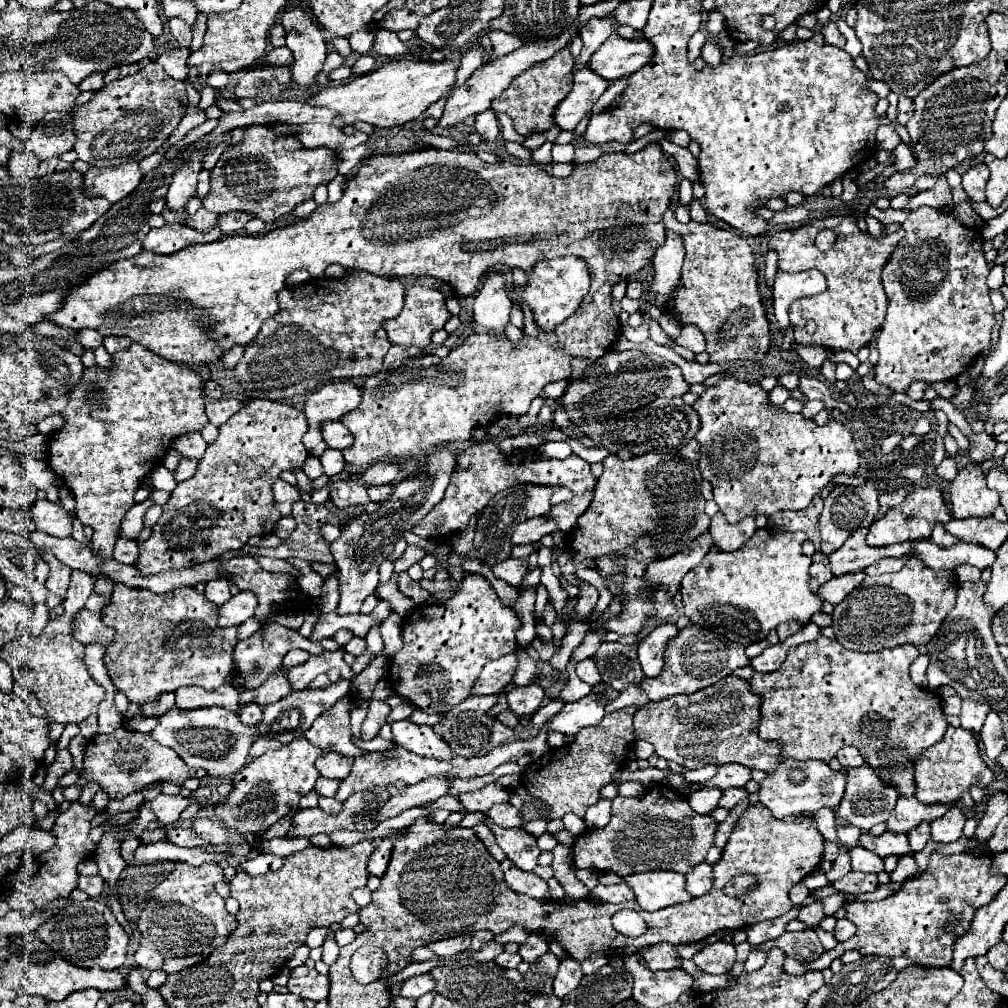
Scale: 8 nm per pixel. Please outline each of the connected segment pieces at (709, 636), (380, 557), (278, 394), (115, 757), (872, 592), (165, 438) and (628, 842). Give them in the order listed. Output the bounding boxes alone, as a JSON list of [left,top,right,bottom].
[[640,624,750,702],[330,448,456,614],[234,270,404,404],[82,728,206,800],[832,558,958,652],[46,344,208,560],[574,784,718,876]]

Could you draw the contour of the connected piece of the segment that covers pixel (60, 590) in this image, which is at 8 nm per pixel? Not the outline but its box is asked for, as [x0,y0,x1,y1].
[42,552,70,600]

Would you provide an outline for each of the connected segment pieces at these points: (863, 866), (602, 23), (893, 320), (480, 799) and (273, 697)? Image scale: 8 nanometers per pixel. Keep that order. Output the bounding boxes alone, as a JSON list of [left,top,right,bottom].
[[848,846,884,874],[574,18,614,68],[874,206,994,392],[460,784,514,814],[240,668,292,706]]

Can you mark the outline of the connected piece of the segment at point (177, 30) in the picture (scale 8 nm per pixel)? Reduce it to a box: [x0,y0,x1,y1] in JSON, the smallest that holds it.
[168,18,192,48]

